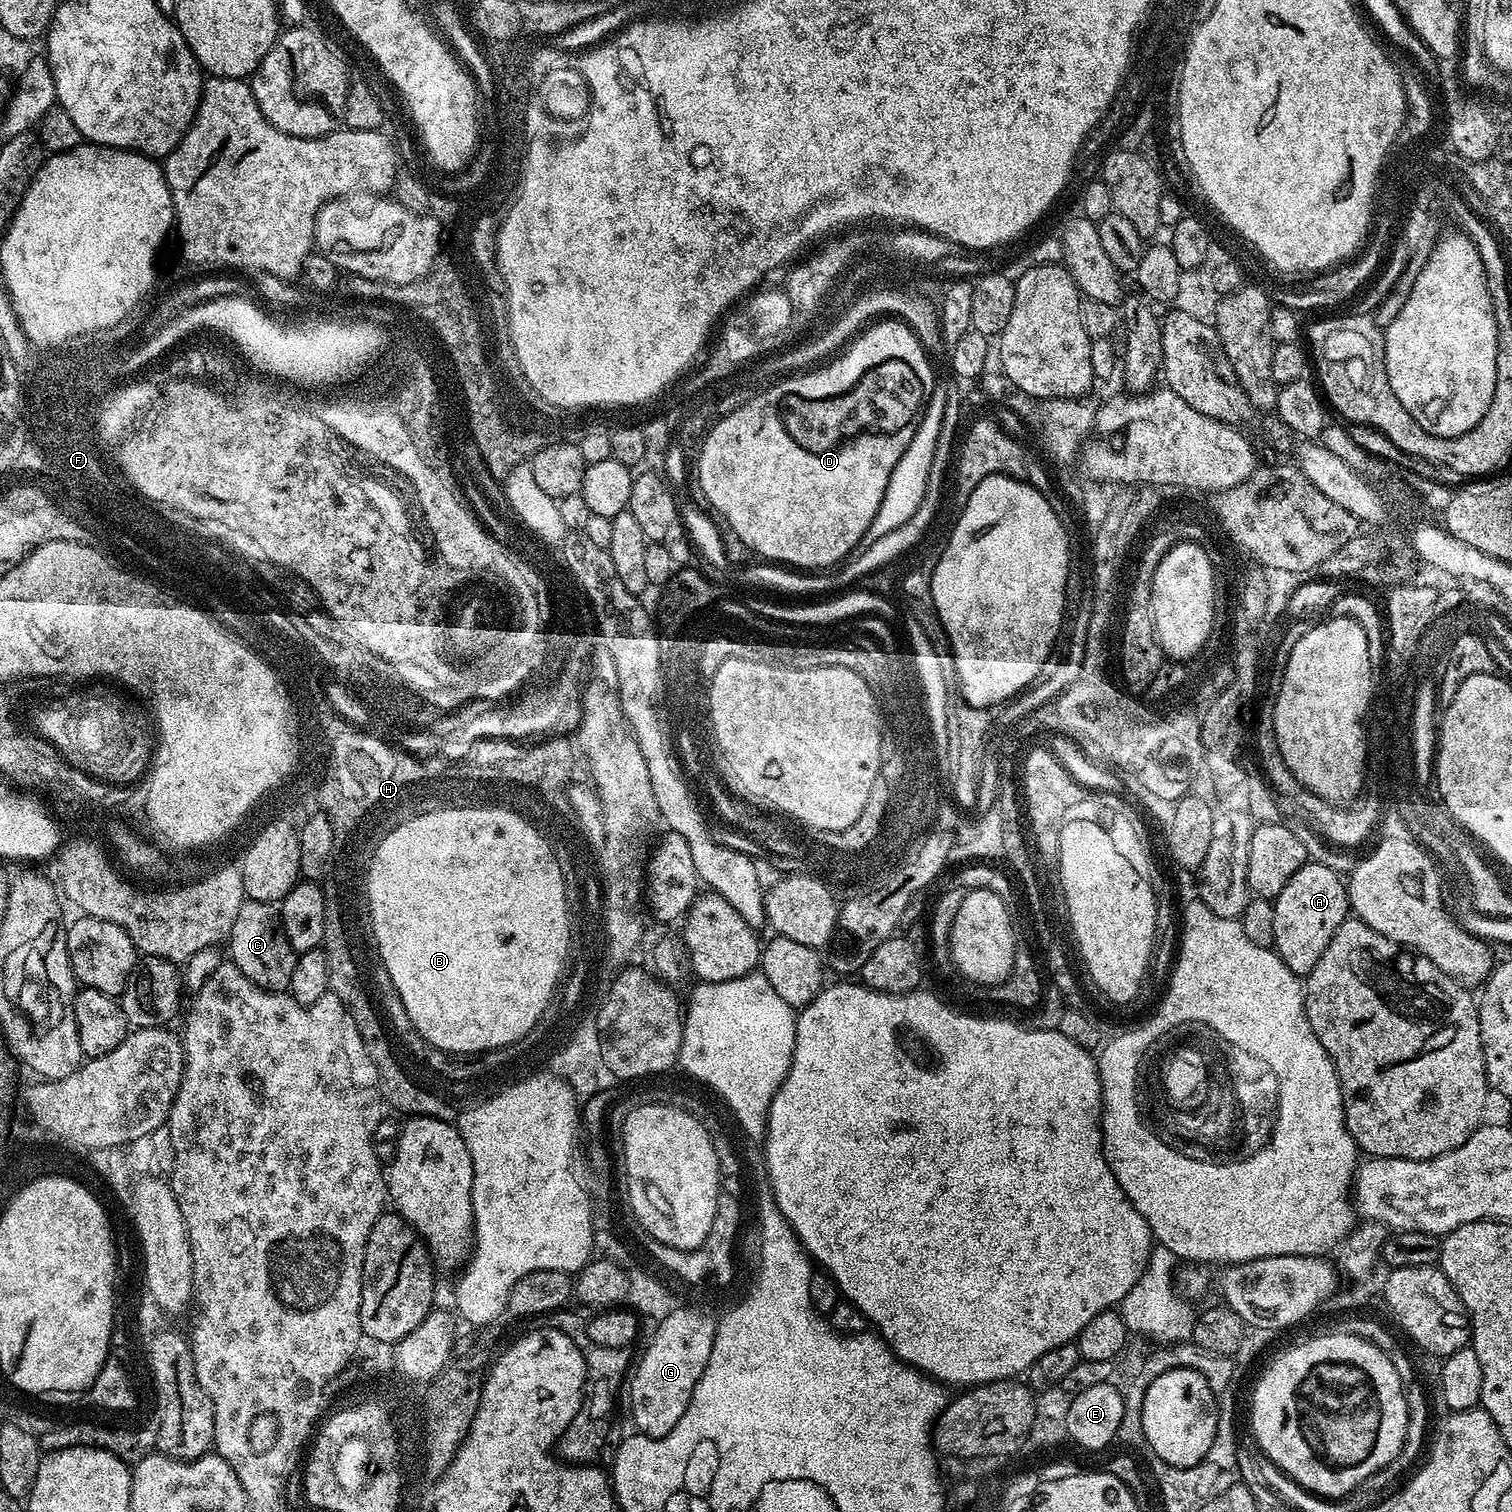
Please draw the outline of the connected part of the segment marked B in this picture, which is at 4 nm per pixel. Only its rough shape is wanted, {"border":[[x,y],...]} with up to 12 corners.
{"border":[[436,808],[367,864],[423,1040],[527,1031],[567,939],[507,812]]}

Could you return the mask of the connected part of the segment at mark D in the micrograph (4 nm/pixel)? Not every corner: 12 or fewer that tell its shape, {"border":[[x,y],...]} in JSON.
{"border":[[896,318],[709,432],[700,488],[768,562],[828,570],[924,416]]}

